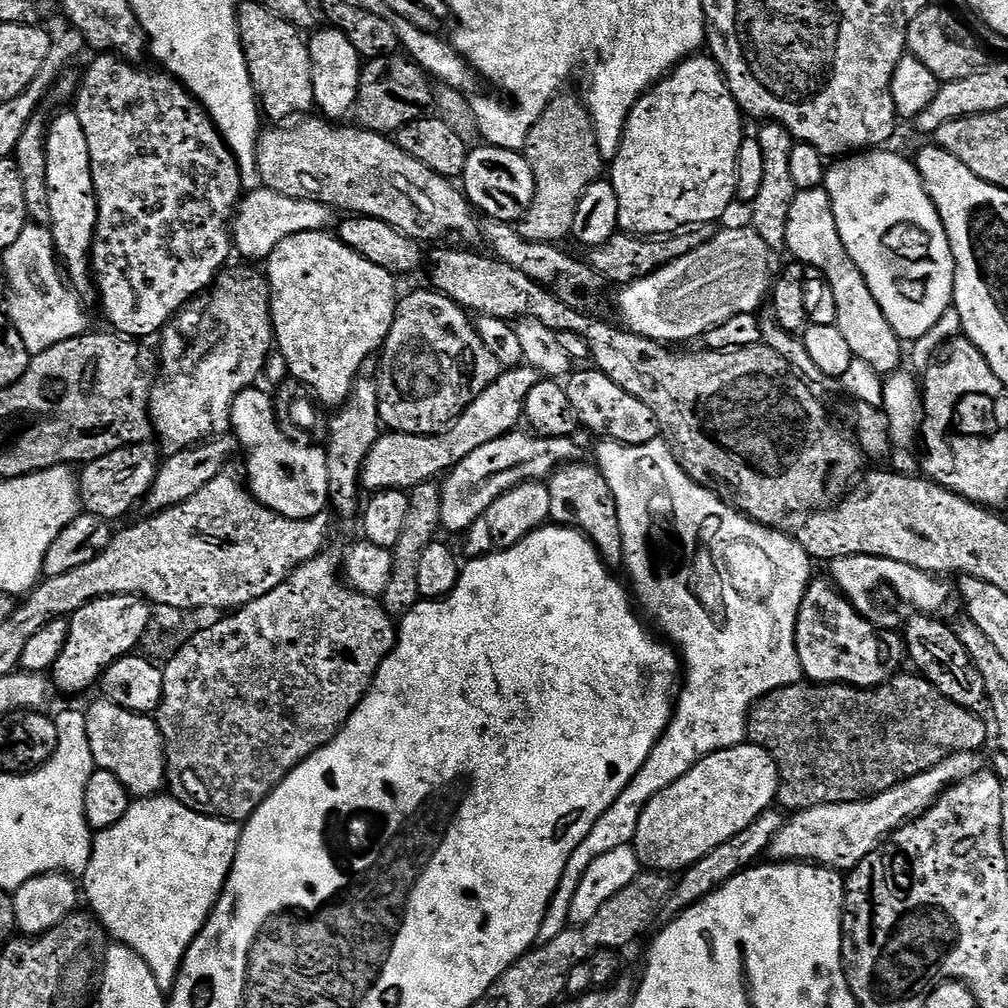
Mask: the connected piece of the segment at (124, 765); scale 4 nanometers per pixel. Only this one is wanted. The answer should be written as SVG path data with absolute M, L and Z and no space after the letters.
M97 698L89 708L86 708L84 717L86 718L86 734L90 738L90 754L93 765L99 771L114 774L114 778L118 778L118 782L122 782L122 786L126 786L129 797L156 796L165 787L168 778L168 759L164 753L164 739L160 728L151 715L143 712L131 712L114 702Z

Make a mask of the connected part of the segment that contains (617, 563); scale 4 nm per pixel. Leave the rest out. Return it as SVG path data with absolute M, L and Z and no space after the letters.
M595 463L561 464L546 483L550 490L549 521L565 528L577 528L598 550L609 569L619 569L624 563L622 526L618 522L618 502L614 502L614 490Z

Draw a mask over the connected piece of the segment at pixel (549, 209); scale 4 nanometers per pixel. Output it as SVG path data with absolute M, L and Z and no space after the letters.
M558 94L532 124L522 149L524 157L534 170L536 190L534 202L518 222L520 236L530 242L556 244L569 239L574 230L574 214L578 214L578 202L582 194L595 180L606 172L606 157L600 152L596 127L592 124L585 101L576 96Z

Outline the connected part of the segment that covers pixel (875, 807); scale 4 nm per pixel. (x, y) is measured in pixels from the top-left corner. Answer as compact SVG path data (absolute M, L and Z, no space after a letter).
M980 752L954 754L938 766L917 776L911 776L908 780L903 780L901 784L895 784L890 790L870 797L869 800L851 800L841 804L815 804L813 808L793 811L785 819L782 830L778 830L778 834L772 839L767 855L776 862L815 862L817 865L831 868L841 874L847 874L858 866L858 862L862 862L862 858L866 858L866 854L870 854L879 844L884 843L897 828L921 816L944 791L967 776L981 771L985 767L982 757Z

